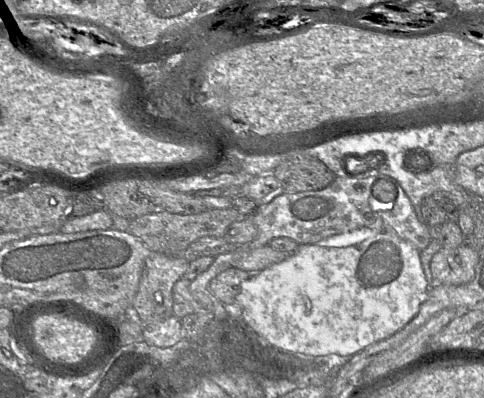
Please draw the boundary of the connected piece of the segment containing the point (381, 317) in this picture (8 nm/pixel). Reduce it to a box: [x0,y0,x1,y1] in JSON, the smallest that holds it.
[236,227,428,367]

